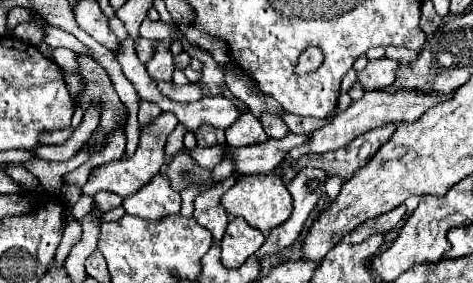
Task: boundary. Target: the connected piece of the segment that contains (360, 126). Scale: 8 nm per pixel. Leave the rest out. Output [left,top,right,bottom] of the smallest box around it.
[279,91,453,181]

